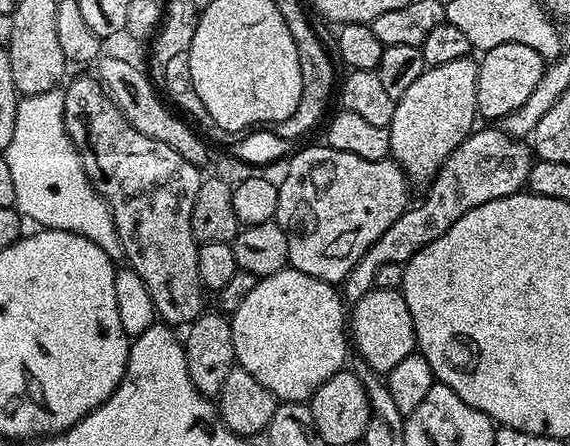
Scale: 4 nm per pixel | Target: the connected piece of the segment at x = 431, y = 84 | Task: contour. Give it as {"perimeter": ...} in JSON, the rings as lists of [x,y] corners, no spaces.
{"perimeter":[[[475,57],[450,60],[450,64],[430,66],[410,87],[406,96],[396,99],[390,132],[391,157],[409,183],[431,183],[440,165],[463,144],[477,125],[476,89],[478,65]]]}

